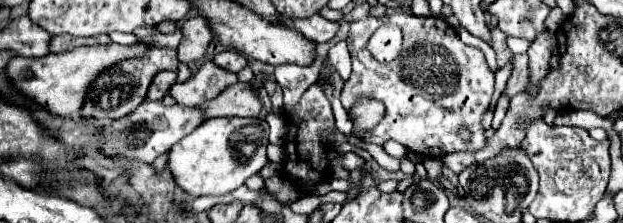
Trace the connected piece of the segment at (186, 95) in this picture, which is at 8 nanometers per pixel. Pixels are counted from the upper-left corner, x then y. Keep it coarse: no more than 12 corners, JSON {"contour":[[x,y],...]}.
{"contour":[[204,63],[188,81],[174,83],[178,105],[196,107],[218,97],[238,77]]}

